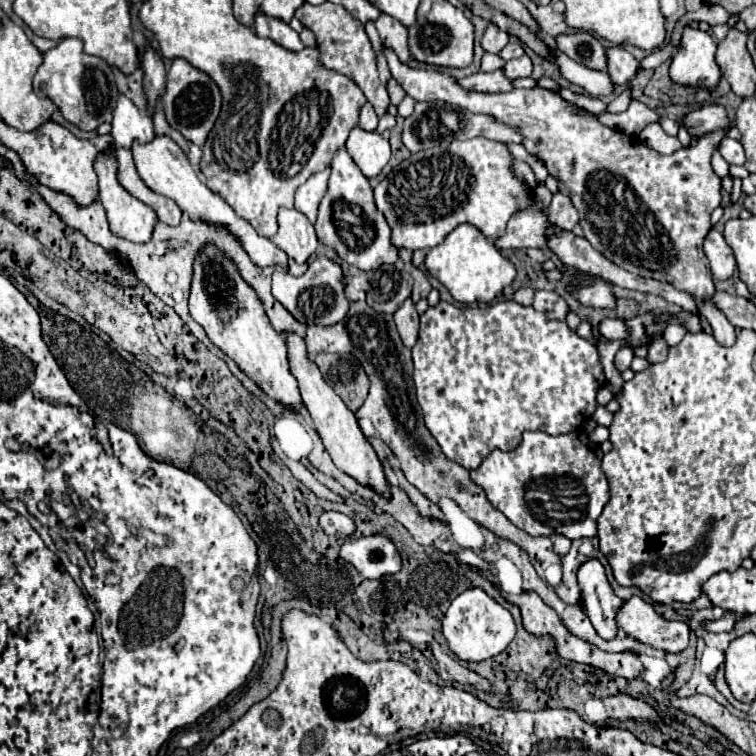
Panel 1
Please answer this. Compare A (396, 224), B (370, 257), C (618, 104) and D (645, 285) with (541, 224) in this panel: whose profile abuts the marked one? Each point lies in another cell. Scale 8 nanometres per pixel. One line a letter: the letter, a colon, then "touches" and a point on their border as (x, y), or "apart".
A: touches (512, 215)
B: apart
C: apart
D: touches (545, 242)

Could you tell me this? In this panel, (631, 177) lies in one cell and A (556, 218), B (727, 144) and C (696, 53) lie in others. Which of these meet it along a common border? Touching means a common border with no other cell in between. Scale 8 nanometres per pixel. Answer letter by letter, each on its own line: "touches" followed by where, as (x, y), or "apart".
A: touches (572, 203)
B: touches (720, 142)
C: apart

